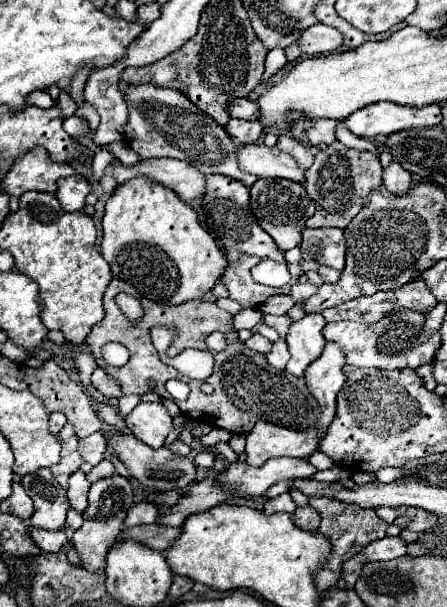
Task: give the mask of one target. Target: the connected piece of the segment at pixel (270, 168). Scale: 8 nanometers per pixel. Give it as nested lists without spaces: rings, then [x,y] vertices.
[[[244,145],[238,149],[238,165],[242,171],[248,171],[256,177],[284,177],[290,181],[304,183],[304,173],[300,165],[278,147],[266,145]]]

